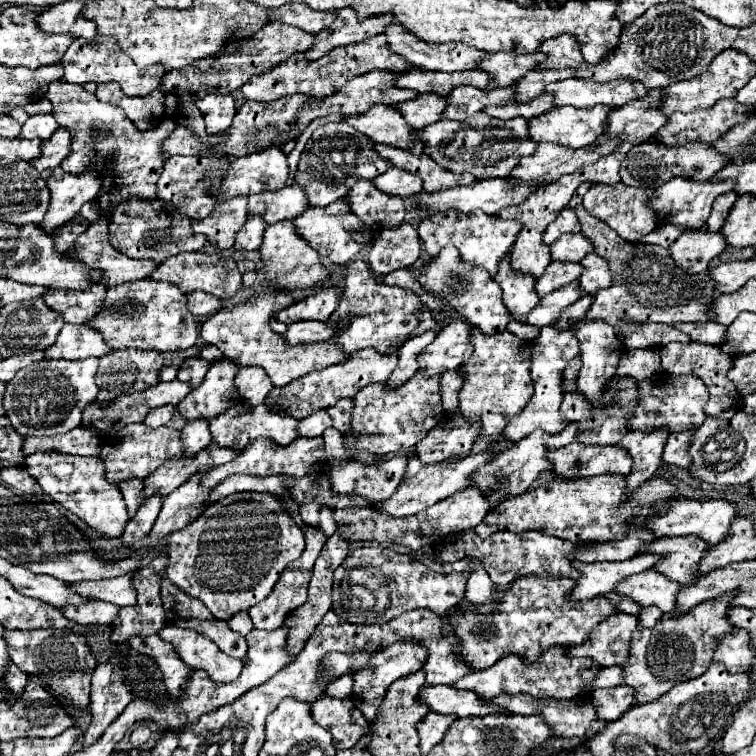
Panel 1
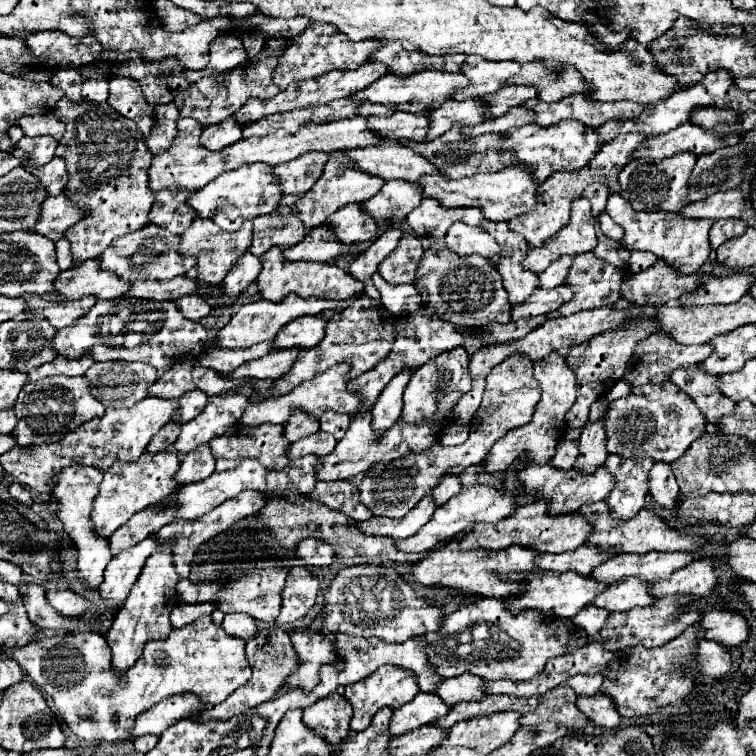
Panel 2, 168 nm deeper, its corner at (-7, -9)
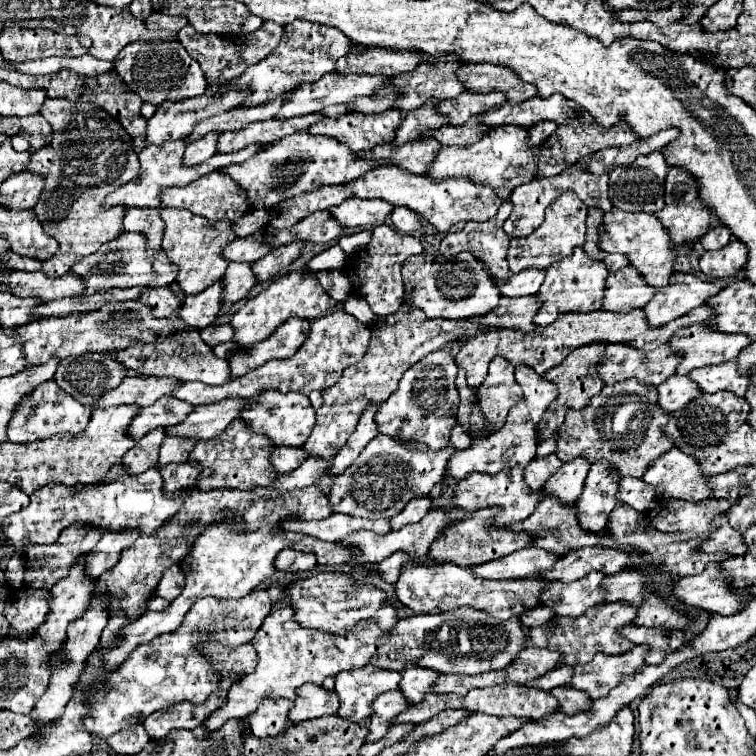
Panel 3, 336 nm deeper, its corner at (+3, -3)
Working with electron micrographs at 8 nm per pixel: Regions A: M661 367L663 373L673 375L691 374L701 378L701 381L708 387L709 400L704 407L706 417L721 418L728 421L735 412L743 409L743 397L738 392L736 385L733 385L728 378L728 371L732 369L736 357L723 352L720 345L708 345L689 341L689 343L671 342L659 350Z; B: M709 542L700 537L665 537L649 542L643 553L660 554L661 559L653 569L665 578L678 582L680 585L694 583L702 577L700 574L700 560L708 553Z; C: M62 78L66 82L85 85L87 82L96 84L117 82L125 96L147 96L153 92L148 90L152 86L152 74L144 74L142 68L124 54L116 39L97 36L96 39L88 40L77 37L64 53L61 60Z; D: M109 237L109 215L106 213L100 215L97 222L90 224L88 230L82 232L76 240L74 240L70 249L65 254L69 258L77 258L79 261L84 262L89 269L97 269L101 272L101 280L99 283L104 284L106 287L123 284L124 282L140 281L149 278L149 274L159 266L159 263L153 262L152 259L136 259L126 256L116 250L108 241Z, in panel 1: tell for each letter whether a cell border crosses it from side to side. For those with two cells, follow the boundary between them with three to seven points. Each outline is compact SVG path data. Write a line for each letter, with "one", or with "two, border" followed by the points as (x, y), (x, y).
A: one
B: one
C: one
D: one

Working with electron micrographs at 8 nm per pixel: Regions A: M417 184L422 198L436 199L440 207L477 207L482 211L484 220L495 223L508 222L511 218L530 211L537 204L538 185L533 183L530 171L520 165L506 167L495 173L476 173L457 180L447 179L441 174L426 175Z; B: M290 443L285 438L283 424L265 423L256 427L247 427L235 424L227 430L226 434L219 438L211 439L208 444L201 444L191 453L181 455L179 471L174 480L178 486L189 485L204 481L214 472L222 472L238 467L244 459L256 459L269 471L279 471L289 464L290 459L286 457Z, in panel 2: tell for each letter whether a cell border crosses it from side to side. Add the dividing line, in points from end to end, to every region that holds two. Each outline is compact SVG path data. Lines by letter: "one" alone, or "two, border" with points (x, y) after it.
A: one
B: two, border (208, 444), (210, 454), (215, 461), (215, 471)

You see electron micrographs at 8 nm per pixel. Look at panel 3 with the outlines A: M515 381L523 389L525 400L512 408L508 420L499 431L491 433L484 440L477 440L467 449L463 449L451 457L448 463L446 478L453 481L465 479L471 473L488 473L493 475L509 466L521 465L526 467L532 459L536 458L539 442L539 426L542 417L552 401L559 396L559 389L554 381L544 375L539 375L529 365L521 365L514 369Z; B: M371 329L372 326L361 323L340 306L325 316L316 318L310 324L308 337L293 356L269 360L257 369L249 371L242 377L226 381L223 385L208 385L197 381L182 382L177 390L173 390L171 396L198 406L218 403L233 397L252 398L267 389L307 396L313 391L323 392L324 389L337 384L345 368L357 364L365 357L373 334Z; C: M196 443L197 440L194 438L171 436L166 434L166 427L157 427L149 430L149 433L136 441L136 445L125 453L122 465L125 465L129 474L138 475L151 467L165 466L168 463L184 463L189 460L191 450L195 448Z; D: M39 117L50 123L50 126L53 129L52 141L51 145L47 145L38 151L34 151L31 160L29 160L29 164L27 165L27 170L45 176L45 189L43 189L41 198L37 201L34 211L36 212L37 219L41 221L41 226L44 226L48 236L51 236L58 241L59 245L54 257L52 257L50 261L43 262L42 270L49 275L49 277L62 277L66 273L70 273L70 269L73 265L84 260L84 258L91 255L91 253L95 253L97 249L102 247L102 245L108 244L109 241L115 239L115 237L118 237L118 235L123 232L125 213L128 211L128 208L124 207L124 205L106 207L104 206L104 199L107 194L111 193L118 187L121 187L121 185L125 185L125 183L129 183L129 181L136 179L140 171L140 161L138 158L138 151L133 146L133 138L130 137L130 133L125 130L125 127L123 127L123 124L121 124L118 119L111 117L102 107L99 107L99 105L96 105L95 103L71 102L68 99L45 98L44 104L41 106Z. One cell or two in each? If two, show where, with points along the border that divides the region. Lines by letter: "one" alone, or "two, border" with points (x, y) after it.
A: one
B: one
C: two, border (166, 434), (158, 450), (158, 465)
D: one

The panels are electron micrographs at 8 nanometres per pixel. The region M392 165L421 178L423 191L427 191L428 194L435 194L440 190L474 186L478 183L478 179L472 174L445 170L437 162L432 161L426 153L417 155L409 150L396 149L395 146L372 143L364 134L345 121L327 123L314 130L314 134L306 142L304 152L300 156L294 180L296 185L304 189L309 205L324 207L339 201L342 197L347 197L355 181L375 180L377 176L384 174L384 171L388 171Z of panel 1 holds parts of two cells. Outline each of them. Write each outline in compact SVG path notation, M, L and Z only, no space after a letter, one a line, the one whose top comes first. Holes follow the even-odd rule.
M348 122L327 123L316 128L310 140L306 142L294 180L296 185L304 189L309 205L324 207L339 201L342 197L347 197L355 181L375 180L377 176L384 174L384 171L388 171L392 165L390 161L385 161L385 158L381 158L376 152L375 143L369 141L364 134L354 129Z
M375 143L375 149L381 158L390 161L394 166L416 174L423 181L423 191L435 194L436 191L474 186L478 179L469 173L453 173L445 170L426 153L417 155L409 150L396 149L395 146Z

